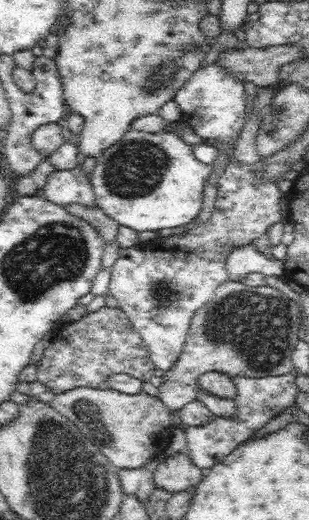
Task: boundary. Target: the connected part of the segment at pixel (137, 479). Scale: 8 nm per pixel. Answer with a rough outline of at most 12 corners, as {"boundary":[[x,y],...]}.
{"boundary":[[154,458],[140,468],[118,470],[122,492],[145,503],[157,487]]}

